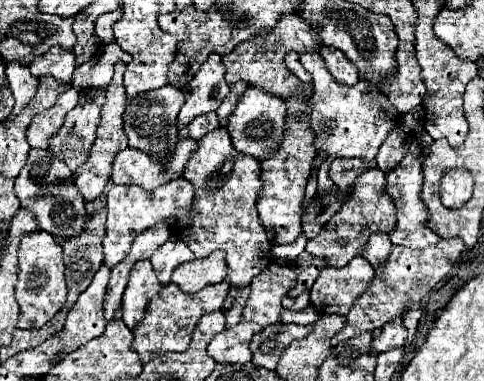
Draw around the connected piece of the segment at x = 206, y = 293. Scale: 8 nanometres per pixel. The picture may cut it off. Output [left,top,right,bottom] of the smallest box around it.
[132,282,230,364]

